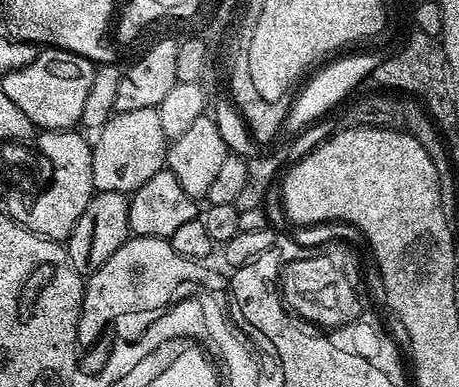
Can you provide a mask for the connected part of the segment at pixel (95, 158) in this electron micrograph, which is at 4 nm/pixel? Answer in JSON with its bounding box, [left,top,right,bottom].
[92,108,166,196]

